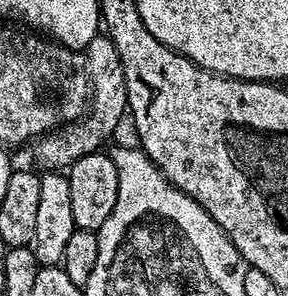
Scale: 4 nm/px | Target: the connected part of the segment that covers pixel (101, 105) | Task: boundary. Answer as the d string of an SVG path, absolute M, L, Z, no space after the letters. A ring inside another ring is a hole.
M101 32L94 36L94 40L90 40L86 48L86 61L90 79L90 112L67 126L61 126L59 130L53 130L43 138L35 139L36 158L44 165L45 171L67 171L68 167L73 166L82 156L97 153L103 147L100 145L119 128L120 121L124 118L124 109L129 109L122 60L118 56L118 48L114 48L107 34Z

